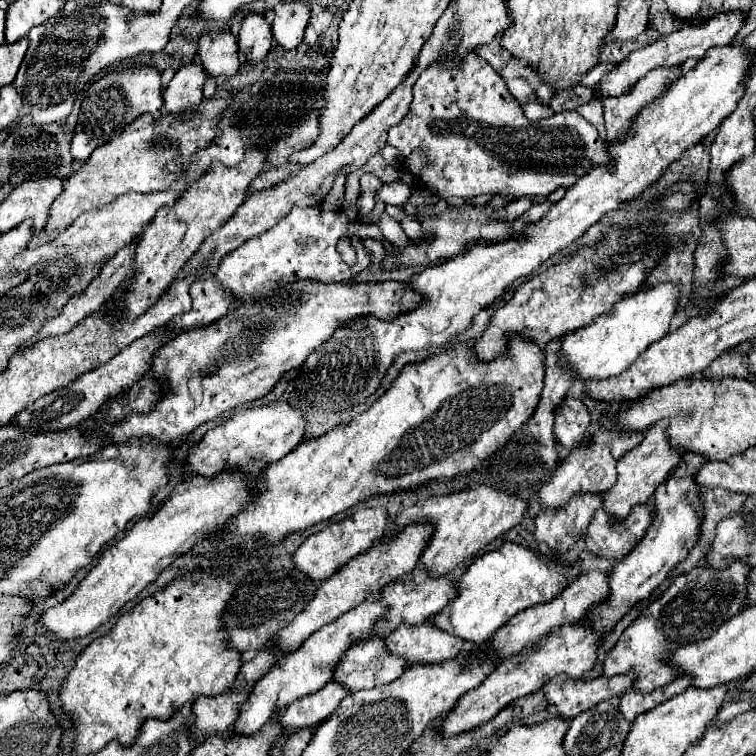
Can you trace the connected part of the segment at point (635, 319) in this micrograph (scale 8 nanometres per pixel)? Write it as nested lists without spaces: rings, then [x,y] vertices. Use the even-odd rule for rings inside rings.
[[[671,283],[627,295],[613,305],[611,313],[597,317],[589,327],[567,333],[561,341],[559,361],[563,361],[571,375],[581,383],[589,379],[607,379],[623,373],[623,369],[633,365],[633,361],[643,353],[643,349],[647,349],[647,345],[659,341],[667,333],[669,323],[675,315],[677,299],[679,291]]]

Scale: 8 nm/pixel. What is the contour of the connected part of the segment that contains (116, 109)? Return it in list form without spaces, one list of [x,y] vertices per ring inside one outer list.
[[[153,67],[129,69],[129,71],[109,71],[89,85],[83,97],[79,121],[75,127],[75,137],[71,141],[71,155],[75,161],[87,161],[93,149],[115,139],[131,121],[143,113],[161,115],[161,73]]]

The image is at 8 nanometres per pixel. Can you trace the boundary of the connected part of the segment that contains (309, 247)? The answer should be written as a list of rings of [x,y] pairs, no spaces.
[[[295,207],[287,217],[283,217],[283,221],[279,221],[279,225],[267,233],[261,233],[259,237],[253,237],[251,241],[245,241],[239,249],[235,249],[235,253],[229,253],[221,261],[215,273],[215,281],[239,303],[257,303],[259,299],[271,297],[271,293],[277,289],[301,279],[313,279],[321,283],[347,283],[353,275],[371,263],[371,257],[365,253],[357,237],[351,237],[351,245],[357,251],[357,263],[347,265],[341,259],[337,243],[339,239],[347,237],[347,225],[349,219],[343,207]]]

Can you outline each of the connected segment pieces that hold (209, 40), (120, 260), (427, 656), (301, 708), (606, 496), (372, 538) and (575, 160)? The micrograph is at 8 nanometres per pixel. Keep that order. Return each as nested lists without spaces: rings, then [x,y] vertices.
[[[217,31],[215,39],[205,33],[199,39],[199,61],[209,77],[229,79],[239,71],[239,51],[231,31]]]
[[[133,241],[133,245],[131,247],[125,247],[123,251],[119,251],[119,255],[115,255],[115,259],[111,259],[109,261],[109,265],[105,265],[103,267],[103,273],[99,273],[89,285],[87,285],[87,289],[83,291],[83,293],[79,293],[79,295],[75,295],[75,297],[71,297],[69,301],[67,301],[67,305],[61,309],[61,313],[57,315],[57,317],[51,317],[51,319],[45,319],[43,321],[43,327],[41,327],[41,331],[35,335],[35,337],[31,337],[17,353],[23,353],[23,349],[29,349],[29,345],[33,345],[35,341],[41,341],[41,339],[47,339],[47,337],[53,337],[53,335],[63,335],[63,333],[69,333],[75,325],[79,325],[79,321],[81,321],[81,317],[83,315],[89,315],[89,313],[97,313],[103,305],[105,305],[105,301],[117,291],[117,287],[123,283],[123,281],[127,281],[129,277],[131,277],[131,263],[133,263],[133,255],[135,255],[135,241]]]
[[[425,621],[423,625],[415,627],[399,625],[399,629],[387,635],[383,641],[387,651],[395,657],[405,659],[407,665],[435,665],[451,661],[457,659],[457,655],[465,647],[463,641],[437,629],[431,621]]]
[[[329,681],[321,691],[305,695],[305,697],[293,701],[287,709],[283,709],[279,723],[285,731],[317,727],[337,709],[339,701],[345,695],[347,695],[347,691],[341,685],[335,685],[333,681]]]
[[[659,421],[659,425],[653,425],[651,429],[645,431],[643,441],[635,449],[631,449],[625,457],[619,459],[615,485],[601,493],[603,509],[607,511],[607,515],[611,519],[623,521],[631,513],[635,503],[647,503],[651,499],[655,487],[659,483],[663,483],[667,479],[667,473],[671,473],[671,469],[679,463],[681,453],[671,449],[667,435],[665,435],[665,429],[667,429],[667,421]]]
[[[361,509],[355,515],[329,525],[327,529],[313,533],[293,555],[293,565],[301,573],[305,573],[311,581],[325,581],[331,575],[335,575],[343,565],[347,565],[353,557],[373,547],[375,541],[379,541],[387,527],[387,511],[385,509]]]
[[[469,53],[459,65],[429,65],[413,85],[413,101],[399,125],[389,129],[387,143],[407,157],[413,151],[429,155],[429,165],[421,169],[419,179],[439,197],[473,199],[477,195],[501,193],[523,197],[541,191],[547,197],[557,187],[571,187],[593,165],[609,161],[607,145],[599,139],[597,129],[577,111],[555,113],[541,121],[529,121],[517,99],[509,93],[505,79],[491,69],[477,53]]]

